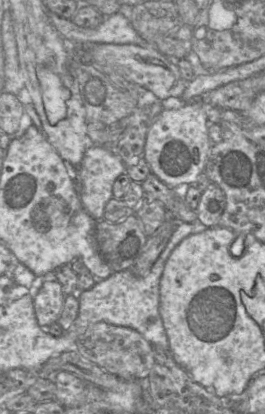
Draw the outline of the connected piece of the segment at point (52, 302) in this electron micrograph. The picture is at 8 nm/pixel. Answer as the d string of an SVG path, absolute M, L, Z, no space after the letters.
M57 280L43 283L34 297L34 311L40 327L58 321L63 310L65 296Z

